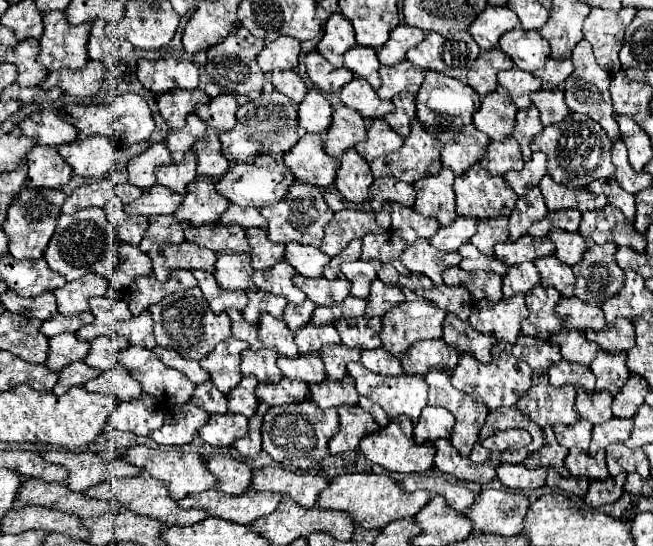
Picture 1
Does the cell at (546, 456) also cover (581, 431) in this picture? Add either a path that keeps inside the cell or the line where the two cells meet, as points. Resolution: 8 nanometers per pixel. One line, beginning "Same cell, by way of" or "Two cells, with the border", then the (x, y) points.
Two cells, with the border (552, 426), (553, 431), (555, 431), (555, 437), (558, 439), (558, 442), (563, 447), (566, 447), (568, 450)

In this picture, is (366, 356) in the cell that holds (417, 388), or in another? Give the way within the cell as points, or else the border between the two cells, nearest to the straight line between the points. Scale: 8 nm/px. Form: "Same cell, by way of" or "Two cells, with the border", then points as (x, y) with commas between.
Two cells, with the border (360, 362), (367, 369), (369, 369), (369, 371), (377, 372), (379, 375), (397, 376), (404, 374)

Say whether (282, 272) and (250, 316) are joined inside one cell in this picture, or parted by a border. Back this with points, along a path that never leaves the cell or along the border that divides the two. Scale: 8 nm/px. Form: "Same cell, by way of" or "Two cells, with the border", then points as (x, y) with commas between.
Two cells, with the border (255, 287), (257, 289), (265, 290), (269, 293), (284, 297), (285, 299), (287, 299), (288, 304)

